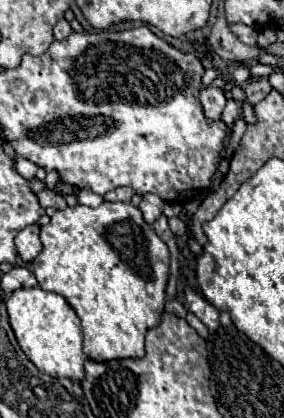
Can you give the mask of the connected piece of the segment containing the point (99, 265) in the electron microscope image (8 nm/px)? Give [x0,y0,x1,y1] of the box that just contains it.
[30,203,168,363]

